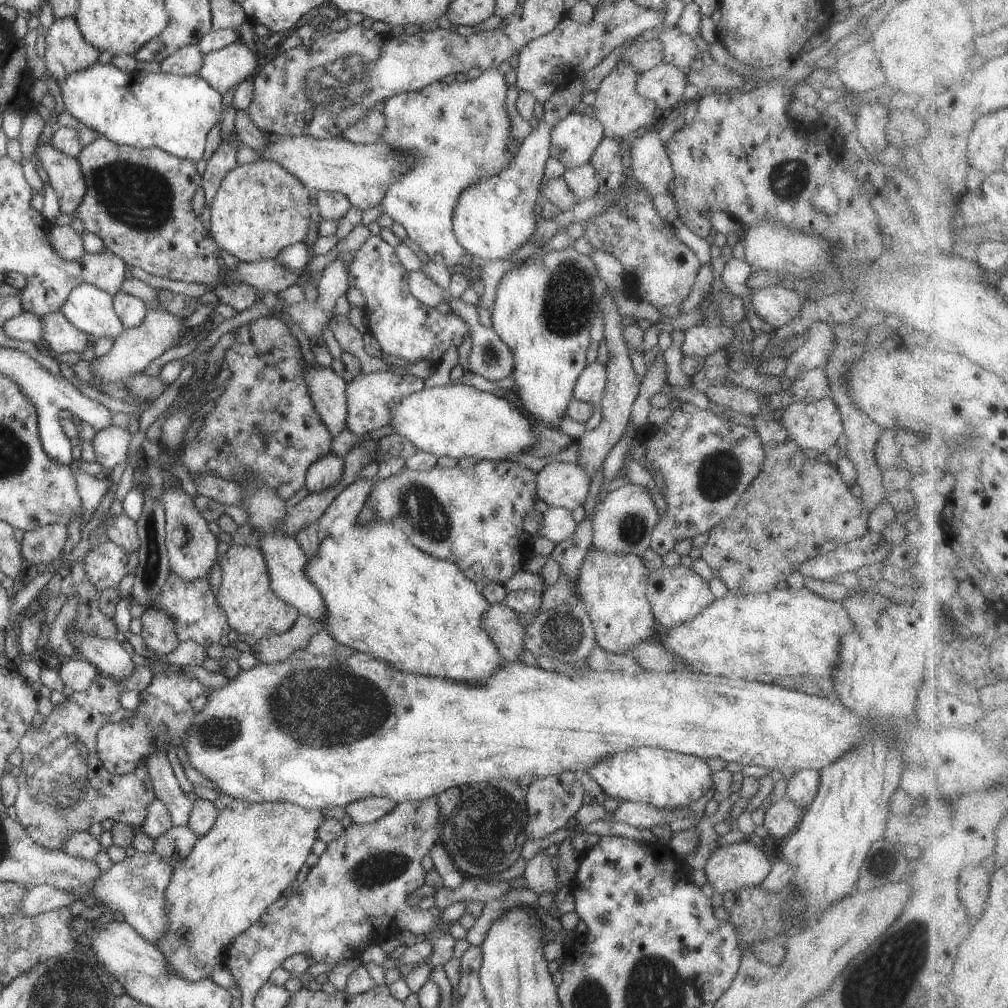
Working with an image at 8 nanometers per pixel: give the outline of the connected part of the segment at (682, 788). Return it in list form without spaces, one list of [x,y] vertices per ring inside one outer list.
[[[656,747],[622,750],[588,770],[602,788],[604,798],[648,803],[662,809],[692,805],[713,788],[712,773],[704,759]]]

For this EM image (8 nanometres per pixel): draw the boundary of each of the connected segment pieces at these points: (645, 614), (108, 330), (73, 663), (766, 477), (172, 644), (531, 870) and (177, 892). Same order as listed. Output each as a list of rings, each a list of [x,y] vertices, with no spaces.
[[[588,548],[578,575],[578,598],[585,605],[585,609],[592,619],[597,644],[600,644],[604,650],[612,652],[612,654],[629,654],[628,648],[634,648],[640,642],[655,639],[659,627],[646,596],[649,573],[648,568],[642,562],[642,557],[636,556],[636,554],[622,556],[622,554],[614,554],[614,552],[602,552],[596,548]]]
[[[86,282],[78,284],[60,308],[62,314],[82,332],[100,338],[118,338],[126,329],[107,292]]]
[[[77,655],[71,658],[62,659],[58,676],[65,686],[72,688],[73,692],[85,691],[90,688],[91,682],[100,672],[86,659]]]
[[[764,398],[761,400],[762,408],[756,416],[752,417],[754,420],[754,430],[756,434],[760,436],[762,444],[764,444],[764,464],[762,464],[762,470],[760,474],[754,478],[754,482],[748,486],[748,490],[742,494],[742,498],[738,500],[734,512],[731,516],[727,516],[724,520],[721,520],[718,524],[715,524],[712,529],[708,532],[708,540],[701,548],[701,558],[706,560],[708,566],[711,568],[714,576],[718,576],[724,584],[727,586],[727,590],[730,590],[732,594],[760,594],[760,592],[770,592],[773,588],[776,588],[778,582],[784,582],[790,574],[799,570],[799,566],[807,559],[811,559],[815,556],[822,556],[822,554],[828,554],[829,552],[834,552],[836,548],[840,547],[841,544],[848,544],[852,542],[855,538],[864,536],[866,532],[869,531],[868,527],[868,517],[870,510],[864,508],[861,498],[854,496],[850,490],[850,486],[847,485],[837,471],[837,465],[832,463],[821,463],[820,460],[809,459],[805,457],[802,449],[794,442],[790,433],[786,430],[786,427],[782,424],[780,416],[777,415],[778,420],[772,420],[770,418],[770,402]]]
[[[148,607],[141,616],[143,629],[141,636],[146,647],[154,656],[164,656],[181,648],[174,619],[160,608]]]
[[[545,851],[537,853],[528,860],[525,867],[524,878],[528,888],[537,895],[544,892],[555,892],[560,888],[560,882],[554,868],[552,868],[551,857]]]
[[[233,799],[224,809],[219,810],[218,818],[212,825],[212,828],[204,834],[204,836],[198,838],[196,844],[194,844],[193,852],[190,852],[184,860],[180,860],[180,864],[173,869],[165,890],[164,908],[166,908],[166,912],[164,912],[164,914],[166,914],[168,922],[170,922],[170,928],[158,938],[156,948],[166,956],[166,962],[170,964],[170,970],[172,970],[174,974],[178,974],[180,978],[190,980],[190,982],[198,982],[198,980],[202,980],[202,978],[208,978],[212,974],[212,967],[224,962],[227,956],[228,945],[235,938],[238,938],[247,928],[250,928],[250,926],[264,914],[266,908],[268,908],[276,898],[280,898],[284,890],[296,879],[300,868],[302,868],[302,865],[306,862],[306,858],[308,858],[308,855],[312,852],[312,844],[314,844],[317,839],[318,828],[320,828],[320,824],[322,824],[325,819],[321,810],[304,808],[291,802],[282,801],[272,803],[260,802],[260,804],[254,802],[254,804],[250,804],[250,802],[244,802],[244,800]]]

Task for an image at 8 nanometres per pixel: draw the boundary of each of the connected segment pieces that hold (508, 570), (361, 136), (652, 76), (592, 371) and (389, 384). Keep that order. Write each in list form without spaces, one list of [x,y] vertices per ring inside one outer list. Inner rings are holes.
[[[481,460],[468,470],[458,465],[452,468],[435,465],[427,471],[404,467],[400,474],[374,482],[366,504],[376,510],[375,520],[392,522],[411,539],[416,548],[436,558],[454,562],[478,588],[483,589],[488,584],[504,585],[521,571],[525,559],[522,555],[525,544],[522,538],[525,534],[524,516],[536,506],[536,475],[533,470],[511,460]]]
[[[374,108],[368,110],[368,114],[358,120],[358,124],[354,122],[352,128],[340,132],[340,137],[362,145],[377,143],[384,126],[386,126],[384,112],[380,108]]]
[[[659,64],[642,73],[636,82],[636,92],[650,98],[661,113],[667,114],[685,100],[688,74],[671,64]]]
[[[600,362],[586,365],[574,384],[572,396],[574,399],[589,402],[599,406],[607,381],[606,367]]]
[[[377,371],[370,374],[360,373],[347,383],[347,418],[346,428],[361,437],[372,430],[390,424],[392,408],[402,402],[404,396],[420,392],[424,388],[424,381],[417,376],[394,374],[394,372]],[[372,402],[388,402],[388,404],[372,404]]]

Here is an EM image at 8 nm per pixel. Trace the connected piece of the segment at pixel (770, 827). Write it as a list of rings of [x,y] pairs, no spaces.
[[[782,798],[765,810],[763,825],[770,836],[784,839],[784,836],[788,836],[796,830],[804,813],[805,809],[798,808],[790,800]]]

